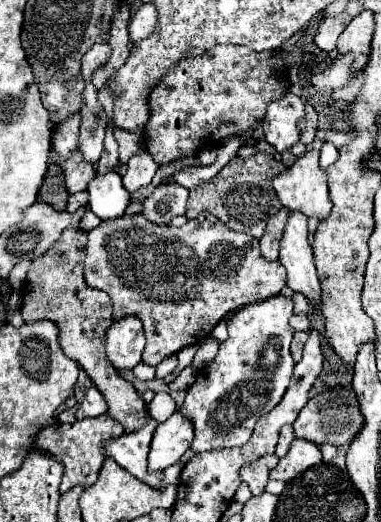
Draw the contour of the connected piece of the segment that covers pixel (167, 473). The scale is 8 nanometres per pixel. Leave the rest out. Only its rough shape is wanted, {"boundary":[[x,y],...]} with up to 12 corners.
{"boundary":[[175,463],[164,471],[160,492],[178,484],[183,463]]}

